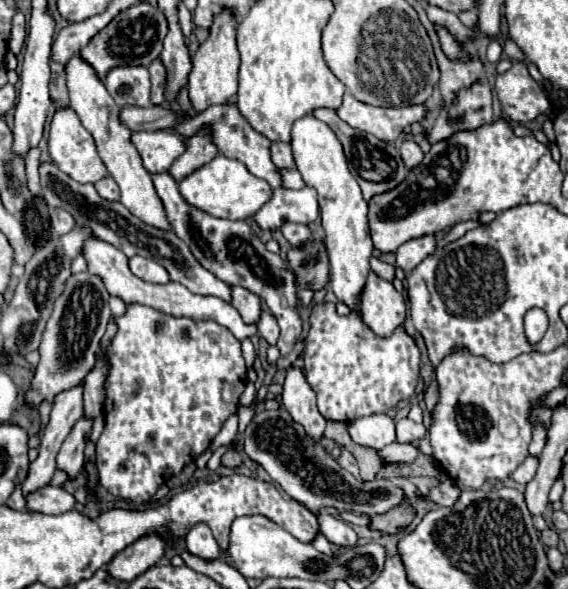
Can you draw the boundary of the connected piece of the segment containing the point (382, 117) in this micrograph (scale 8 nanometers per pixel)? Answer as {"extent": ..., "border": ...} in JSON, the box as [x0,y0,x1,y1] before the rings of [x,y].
{"extent":[337,92,425,140],"border":[[[349,92],[343,96],[343,104],[337,108],[337,116],[353,128],[365,130],[379,140],[397,140],[405,126],[421,122],[425,118],[425,106],[405,106],[405,108],[377,108],[355,100]]]}

